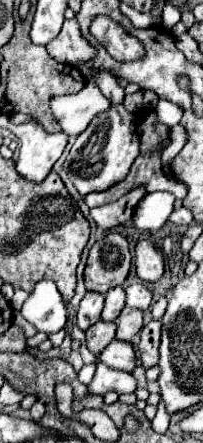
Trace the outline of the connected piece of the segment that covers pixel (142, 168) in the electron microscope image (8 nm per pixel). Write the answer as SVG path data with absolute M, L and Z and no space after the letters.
M153 153L153 155L139 155L129 171L129 175L119 181L117 185L113 185L107 191L99 191L99 193L89 193L85 195L85 203L89 207L99 207L99 205L107 205L117 201L119 197L123 197L127 191L145 185L147 193L151 191L171 191L177 199L183 201L183 197L187 195L187 185L179 183L179 181L169 181L163 171L161 171L161 155Z

